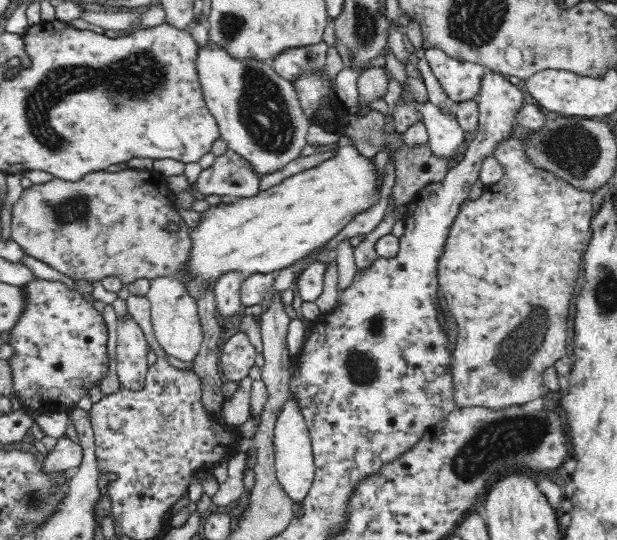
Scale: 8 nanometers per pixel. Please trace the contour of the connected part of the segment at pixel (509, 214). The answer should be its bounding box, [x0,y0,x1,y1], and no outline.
[439,130,592,408]

